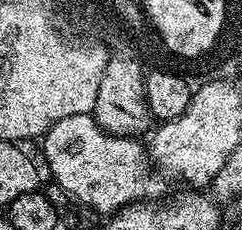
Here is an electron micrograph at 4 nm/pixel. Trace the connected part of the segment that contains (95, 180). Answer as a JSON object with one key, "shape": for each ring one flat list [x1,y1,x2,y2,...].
{"shape":[[74,114,71,118,62,118,62,122,54,122,50,130,42,137,44,143,44,160,56,179,56,184,68,196,73,196,80,204,85,204,93,213,108,212,115,214,128,205,141,202,160,202,168,192,169,181,152,162,149,149,139,144,135,136,116,136,108,133,96,121,92,114]]}

